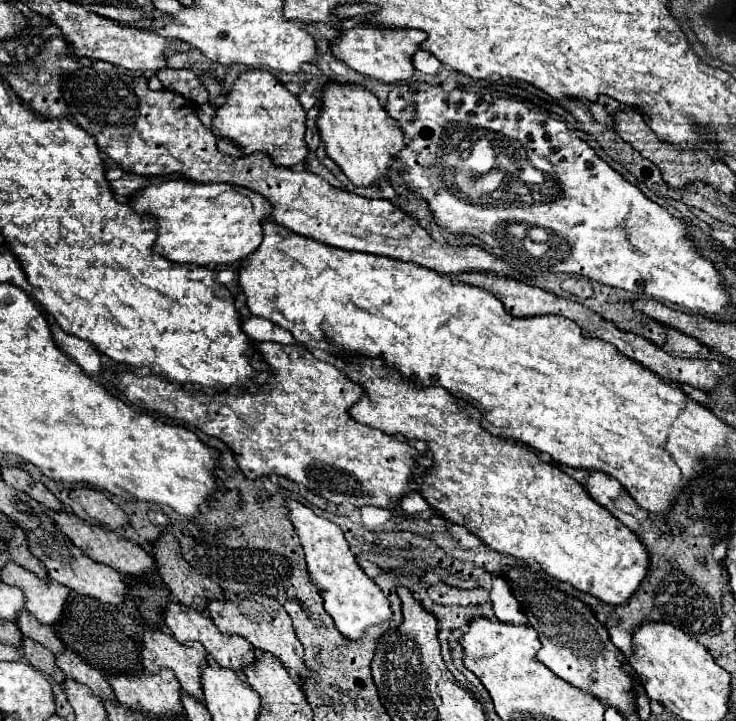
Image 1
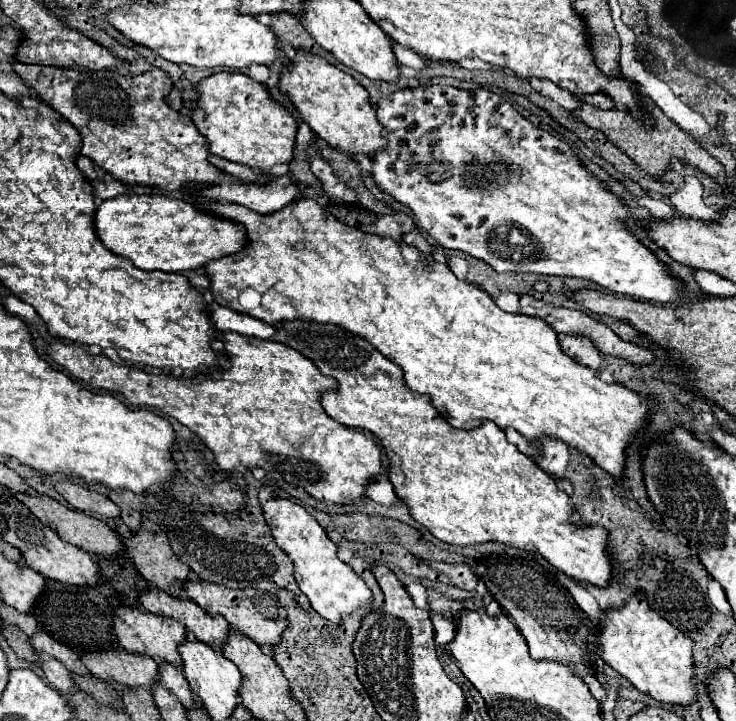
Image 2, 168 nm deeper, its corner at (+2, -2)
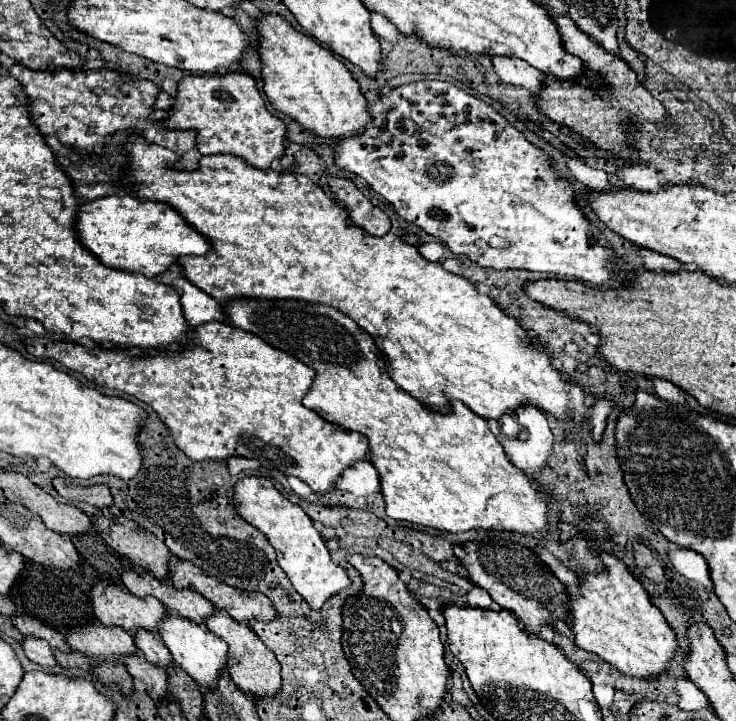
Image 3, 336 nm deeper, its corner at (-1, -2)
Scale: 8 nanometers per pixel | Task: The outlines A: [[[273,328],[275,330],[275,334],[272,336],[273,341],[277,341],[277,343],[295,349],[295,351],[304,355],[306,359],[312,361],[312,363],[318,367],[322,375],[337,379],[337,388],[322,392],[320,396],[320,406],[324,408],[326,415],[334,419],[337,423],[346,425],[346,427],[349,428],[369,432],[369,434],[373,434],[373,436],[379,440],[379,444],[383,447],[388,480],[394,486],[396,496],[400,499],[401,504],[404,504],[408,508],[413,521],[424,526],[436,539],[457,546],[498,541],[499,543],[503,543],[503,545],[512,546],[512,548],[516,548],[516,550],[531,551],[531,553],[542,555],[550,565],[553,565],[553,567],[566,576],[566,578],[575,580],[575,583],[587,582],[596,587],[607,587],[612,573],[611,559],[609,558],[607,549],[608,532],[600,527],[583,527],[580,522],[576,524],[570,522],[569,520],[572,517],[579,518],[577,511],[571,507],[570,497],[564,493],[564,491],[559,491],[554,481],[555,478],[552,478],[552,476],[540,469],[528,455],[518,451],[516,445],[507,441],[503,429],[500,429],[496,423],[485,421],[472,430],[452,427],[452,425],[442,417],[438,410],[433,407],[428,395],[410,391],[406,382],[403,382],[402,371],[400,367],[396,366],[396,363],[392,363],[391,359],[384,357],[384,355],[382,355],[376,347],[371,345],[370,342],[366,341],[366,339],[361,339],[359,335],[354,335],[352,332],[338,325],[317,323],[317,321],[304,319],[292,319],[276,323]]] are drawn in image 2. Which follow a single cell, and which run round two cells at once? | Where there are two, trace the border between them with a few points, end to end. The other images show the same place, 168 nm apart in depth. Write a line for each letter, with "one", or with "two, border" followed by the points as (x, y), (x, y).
A: one

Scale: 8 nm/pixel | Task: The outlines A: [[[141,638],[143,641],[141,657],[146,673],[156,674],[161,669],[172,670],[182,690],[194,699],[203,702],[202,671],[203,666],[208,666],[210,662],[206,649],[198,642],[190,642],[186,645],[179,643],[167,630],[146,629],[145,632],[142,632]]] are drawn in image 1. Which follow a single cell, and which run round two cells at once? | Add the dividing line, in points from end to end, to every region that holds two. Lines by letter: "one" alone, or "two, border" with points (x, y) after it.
A: one

